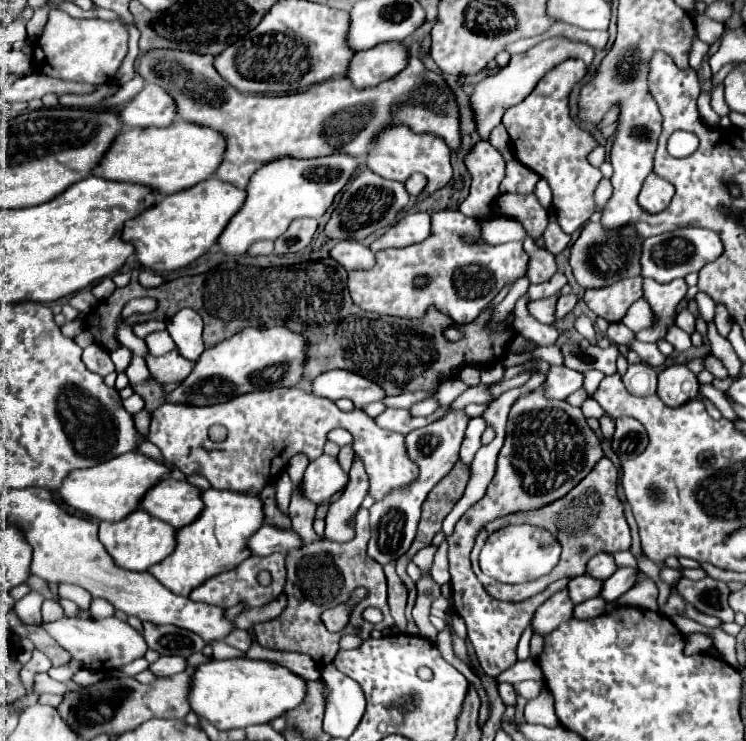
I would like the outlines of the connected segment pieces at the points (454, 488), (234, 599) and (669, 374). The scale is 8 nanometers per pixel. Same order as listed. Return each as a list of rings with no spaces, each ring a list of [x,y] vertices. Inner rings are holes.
[[[457,462],[455,466],[453,466],[453,470],[427,494],[427,498],[425,498],[425,502],[423,502],[423,512],[421,512],[421,522],[419,522],[419,532],[417,532],[417,536],[415,536],[415,540],[413,540],[413,544],[411,544],[411,548],[409,548],[409,552],[405,552],[399,560],[397,560],[397,574],[399,574],[399,578],[403,580],[403,584],[407,586],[407,590],[409,590],[409,602],[407,602],[407,620],[409,620],[409,626],[407,626],[407,632],[409,634],[417,634],[417,626],[415,626],[415,622],[413,622],[413,618],[411,618],[411,610],[413,610],[413,604],[415,604],[415,596],[417,596],[417,590],[415,590],[415,582],[407,576],[407,572],[405,572],[405,568],[407,568],[407,564],[411,562],[411,558],[421,550],[421,548],[425,548],[425,546],[429,546],[431,544],[431,540],[433,540],[433,536],[437,534],[437,532],[441,532],[441,524],[443,524],[443,520],[445,520],[445,516],[453,510],[453,506],[457,504],[457,500],[463,496],[463,492],[465,492],[465,486],[467,486],[467,480],[469,480],[469,468],[465,466],[465,464],[461,464],[461,462]]]
[[[273,554],[273,556],[251,556],[247,558],[243,564],[239,564],[237,568],[217,574],[213,578],[209,578],[207,582],[203,582],[201,586],[197,586],[189,598],[195,602],[205,602],[205,604],[213,604],[213,606],[221,606],[221,608],[231,608],[237,604],[245,604],[247,608],[261,608],[265,604],[269,604],[271,600],[275,600],[285,588],[285,560],[283,554]],[[267,570],[271,574],[271,584],[269,586],[261,586],[257,582],[257,574]]]
[[[673,364],[659,374],[657,396],[669,406],[681,406],[699,396],[697,376],[687,364]]]

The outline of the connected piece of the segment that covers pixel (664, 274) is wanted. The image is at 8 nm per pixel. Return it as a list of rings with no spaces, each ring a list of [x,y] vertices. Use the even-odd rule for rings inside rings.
[[[679,228],[659,236],[645,238],[643,256],[641,256],[641,276],[653,278],[655,282],[671,282],[675,278],[685,278],[691,272],[699,272],[705,264],[717,260],[723,252],[721,238],[713,230],[705,228]]]

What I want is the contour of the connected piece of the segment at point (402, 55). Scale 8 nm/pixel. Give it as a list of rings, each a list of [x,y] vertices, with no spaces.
[[[385,42],[375,48],[361,50],[349,64],[347,76],[355,88],[377,86],[401,72],[409,60],[409,52],[401,42]]]

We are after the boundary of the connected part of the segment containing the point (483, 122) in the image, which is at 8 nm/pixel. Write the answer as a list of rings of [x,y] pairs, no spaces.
[[[555,36],[555,38],[547,38],[543,42],[539,42],[537,46],[533,46],[529,52],[525,54],[515,54],[511,58],[511,62],[505,68],[499,68],[495,74],[491,74],[489,78],[481,80],[471,96],[471,104],[473,110],[477,110],[477,124],[479,124],[479,134],[483,140],[489,138],[489,132],[501,124],[501,118],[505,114],[507,108],[515,106],[517,102],[521,102],[523,98],[527,98],[531,94],[531,90],[535,88],[535,84],[557,64],[561,64],[567,58],[581,58],[585,64],[591,64],[595,56],[595,48],[579,42],[579,40],[569,40],[563,36]]]

